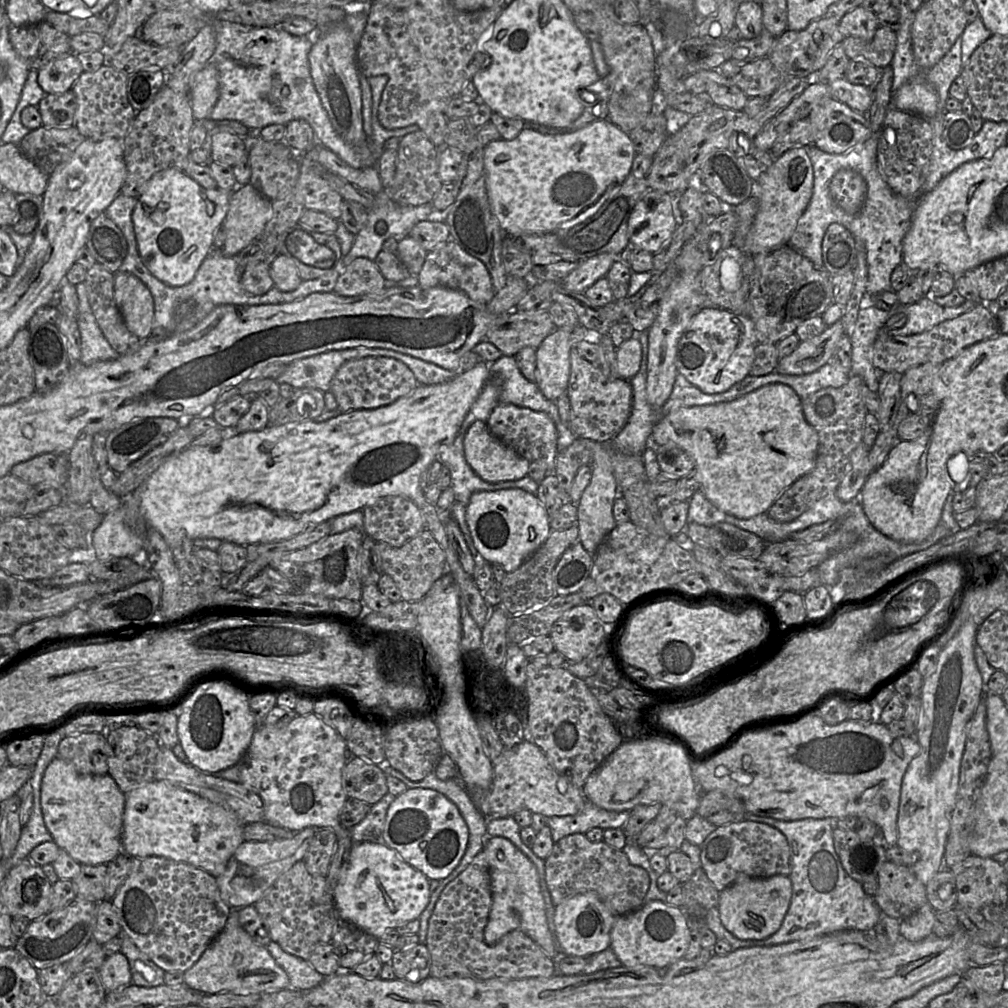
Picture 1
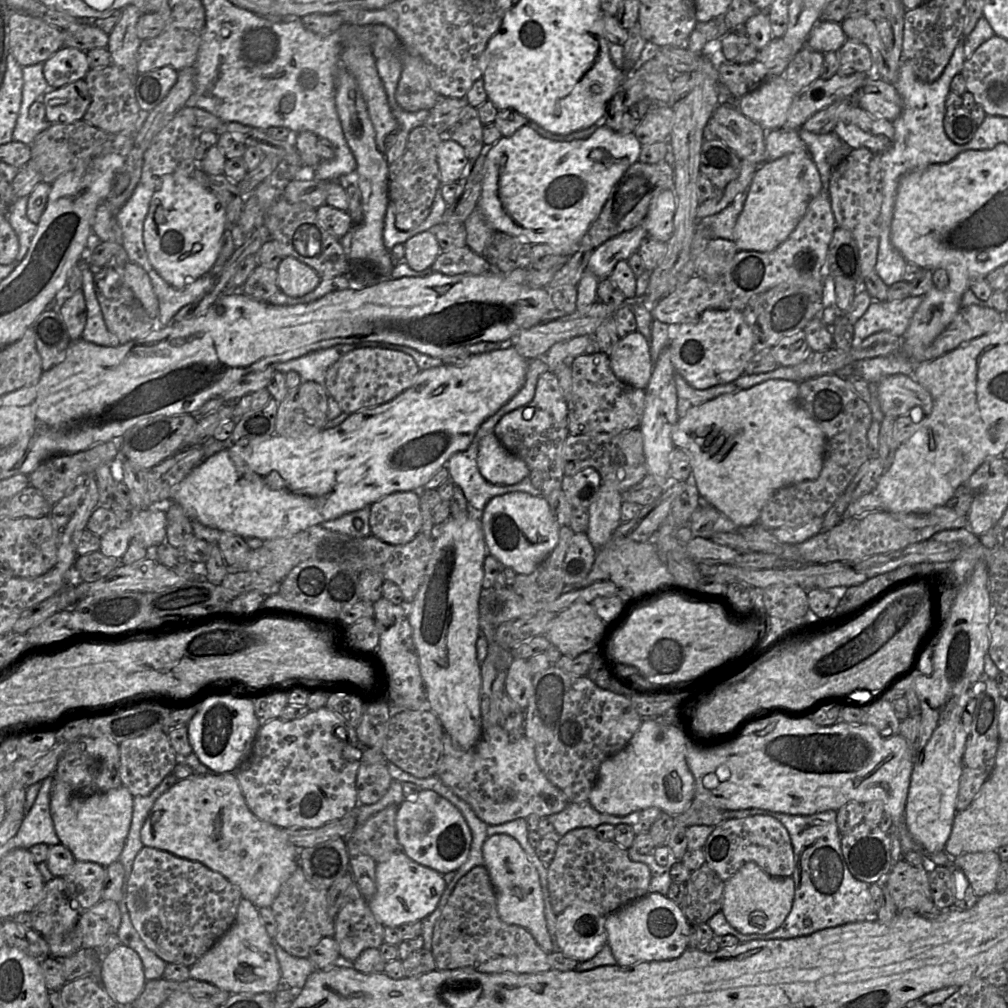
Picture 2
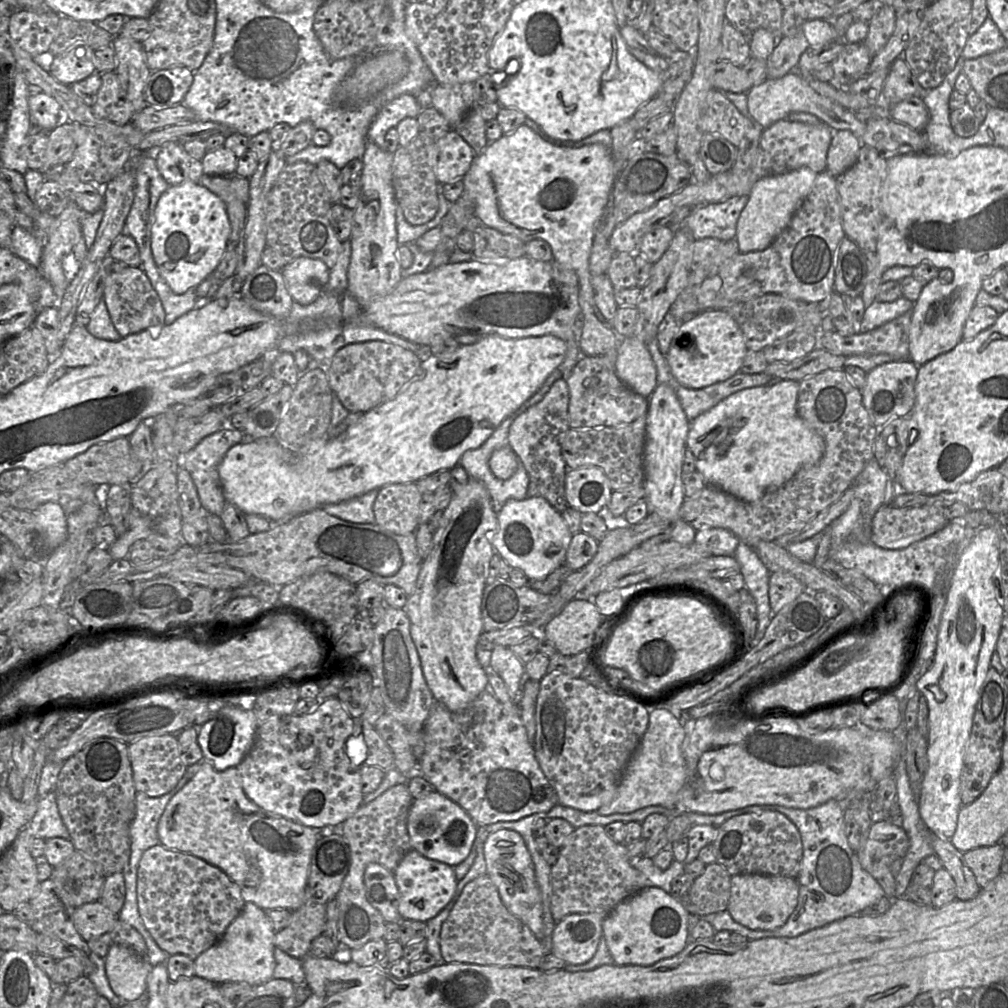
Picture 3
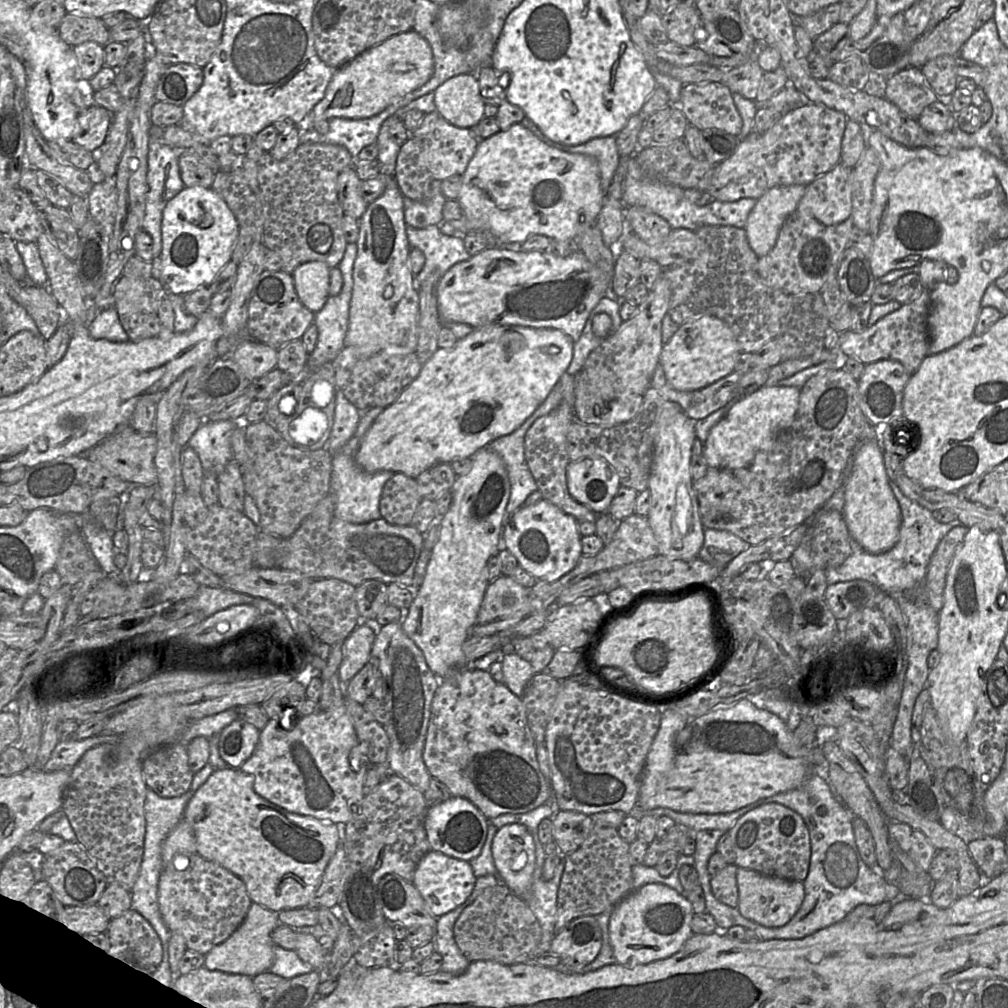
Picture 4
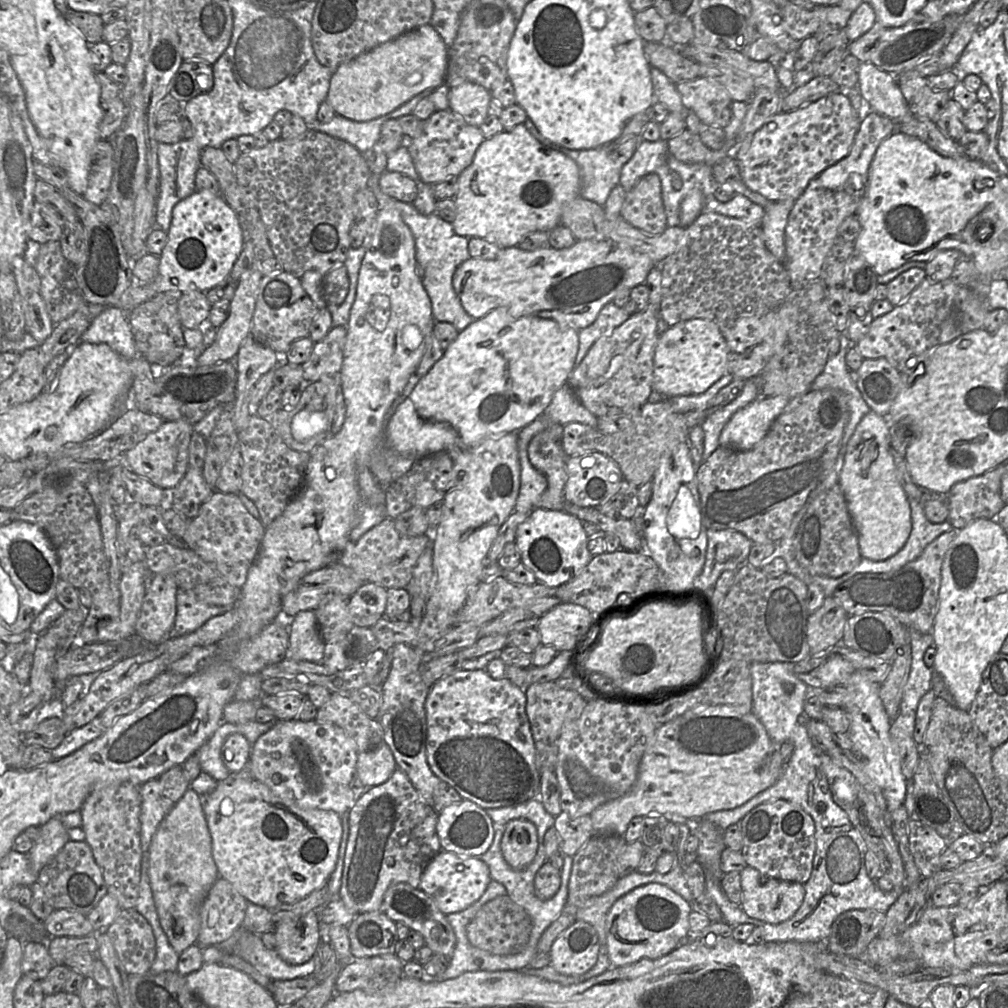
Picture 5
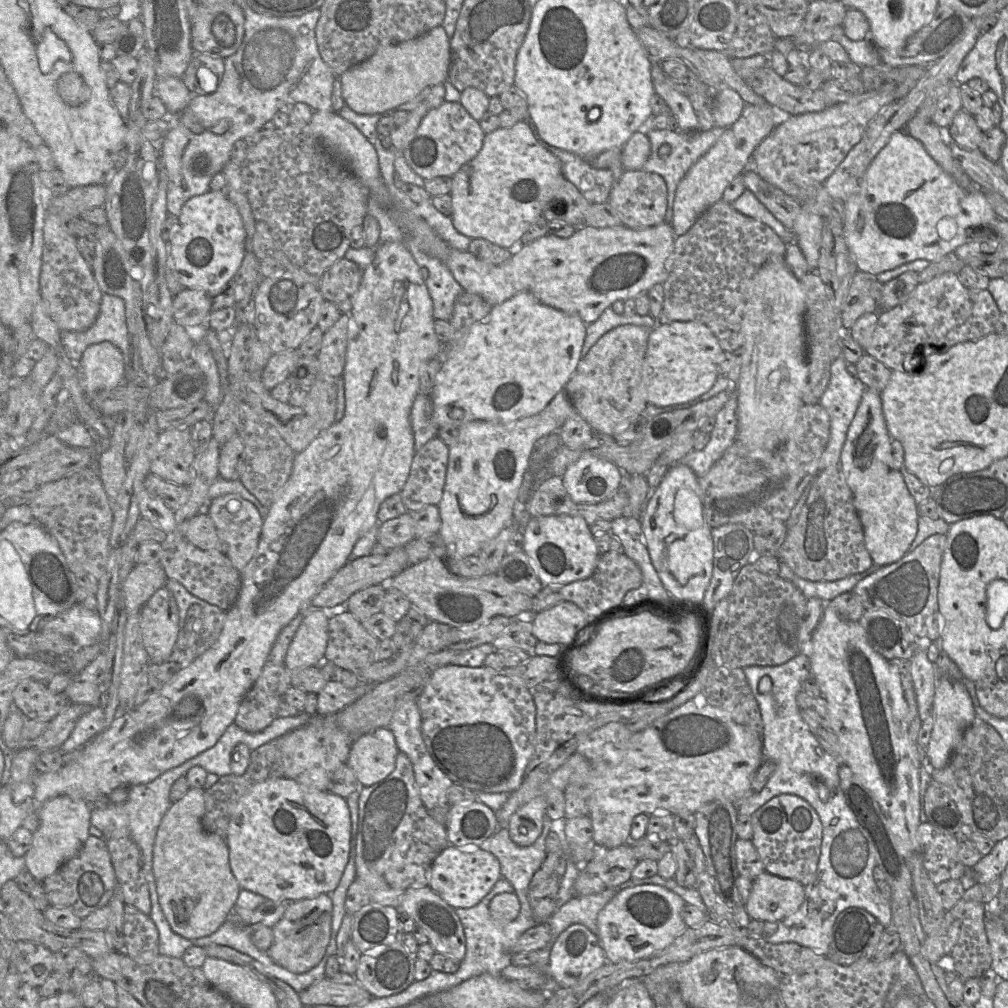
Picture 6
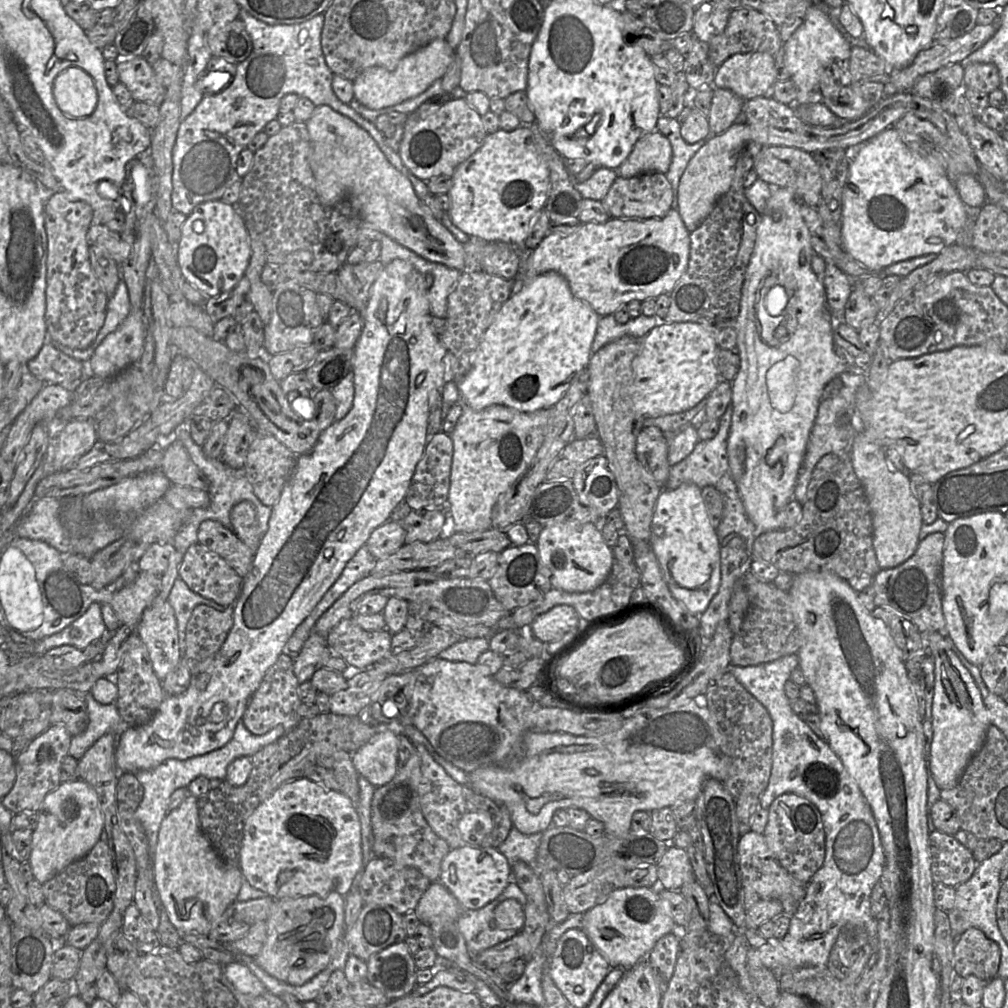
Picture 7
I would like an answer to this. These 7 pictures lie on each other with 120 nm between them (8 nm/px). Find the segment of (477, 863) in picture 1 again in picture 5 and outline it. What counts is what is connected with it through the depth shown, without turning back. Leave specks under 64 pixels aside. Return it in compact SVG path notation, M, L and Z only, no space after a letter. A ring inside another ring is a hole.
M505 894L485 903L466 927L469 942L494 955L510 955L521 951L528 943L532 920L527 911Z

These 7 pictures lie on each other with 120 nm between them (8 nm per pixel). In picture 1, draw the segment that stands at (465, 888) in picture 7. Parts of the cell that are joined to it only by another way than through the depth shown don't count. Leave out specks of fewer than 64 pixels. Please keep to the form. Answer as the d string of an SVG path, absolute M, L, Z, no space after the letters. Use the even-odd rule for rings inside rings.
M383 842L354 843L345 877L332 890L338 918L380 937L387 929L418 919L430 896L430 880Z

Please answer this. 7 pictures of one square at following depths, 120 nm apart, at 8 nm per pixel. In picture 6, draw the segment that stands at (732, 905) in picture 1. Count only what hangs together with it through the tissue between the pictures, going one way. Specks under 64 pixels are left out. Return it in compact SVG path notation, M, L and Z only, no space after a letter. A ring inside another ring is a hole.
M764 872L753 880L751 894L744 904L751 919L764 922L780 922L793 914L804 900L804 886L798 881Z

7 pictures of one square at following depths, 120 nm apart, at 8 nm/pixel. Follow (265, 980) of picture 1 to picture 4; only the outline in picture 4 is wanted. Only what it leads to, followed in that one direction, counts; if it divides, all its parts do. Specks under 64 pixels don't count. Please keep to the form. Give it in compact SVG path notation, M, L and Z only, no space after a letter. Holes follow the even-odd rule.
M252 903L243 922L235 932L205 955L202 967L209 971L220 971L226 974L243 975L250 978L267 972L273 963L274 944L271 934L277 926L276 912Z

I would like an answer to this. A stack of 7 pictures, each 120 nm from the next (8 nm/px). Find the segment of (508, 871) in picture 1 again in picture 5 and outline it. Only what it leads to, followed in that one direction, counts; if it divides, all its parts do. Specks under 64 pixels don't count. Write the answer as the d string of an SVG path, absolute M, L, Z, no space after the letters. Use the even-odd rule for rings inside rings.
M526 819L510 820L505 826L500 847L505 861L512 868L525 868L537 852L536 826Z

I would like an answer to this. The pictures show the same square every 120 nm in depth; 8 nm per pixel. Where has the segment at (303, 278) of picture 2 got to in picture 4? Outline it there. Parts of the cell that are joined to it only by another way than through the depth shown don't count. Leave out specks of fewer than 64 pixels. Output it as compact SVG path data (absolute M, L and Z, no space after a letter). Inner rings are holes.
M309 261L291 274L301 303L314 313L323 308L329 297L330 270L324 262Z

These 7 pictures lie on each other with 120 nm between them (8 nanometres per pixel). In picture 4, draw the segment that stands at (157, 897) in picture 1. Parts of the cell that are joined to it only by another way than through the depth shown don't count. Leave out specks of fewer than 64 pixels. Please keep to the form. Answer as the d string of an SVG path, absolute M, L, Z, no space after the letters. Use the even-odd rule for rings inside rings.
M198 854L176 856L159 876L158 906L163 922L171 932L182 935L187 950L201 955L206 955L235 932L251 904L239 878Z

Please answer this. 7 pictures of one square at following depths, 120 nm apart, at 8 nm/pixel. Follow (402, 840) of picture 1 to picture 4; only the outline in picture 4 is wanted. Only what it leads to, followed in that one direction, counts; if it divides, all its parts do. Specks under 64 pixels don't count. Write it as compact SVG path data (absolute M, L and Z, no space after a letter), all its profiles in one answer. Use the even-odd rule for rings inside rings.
M450 797L427 809L424 827L430 849L447 856L470 861L477 857L485 843L489 820L468 799Z

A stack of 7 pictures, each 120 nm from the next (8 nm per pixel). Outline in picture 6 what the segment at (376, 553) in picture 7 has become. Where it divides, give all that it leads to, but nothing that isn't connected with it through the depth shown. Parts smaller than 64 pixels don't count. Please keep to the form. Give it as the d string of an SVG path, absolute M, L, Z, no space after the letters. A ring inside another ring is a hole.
M409 511L378 525L376 542L385 549L404 547L414 538L414 520Z

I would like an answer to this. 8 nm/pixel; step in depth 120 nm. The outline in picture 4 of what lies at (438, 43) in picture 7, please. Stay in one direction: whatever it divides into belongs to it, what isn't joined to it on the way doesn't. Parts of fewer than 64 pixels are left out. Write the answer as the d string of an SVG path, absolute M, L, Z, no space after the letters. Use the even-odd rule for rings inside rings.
M413 29L396 34L339 67L323 99L296 126L308 130L313 129L314 123L331 118L362 119L377 115L407 93L424 85L433 71L433 53L426 39Z

